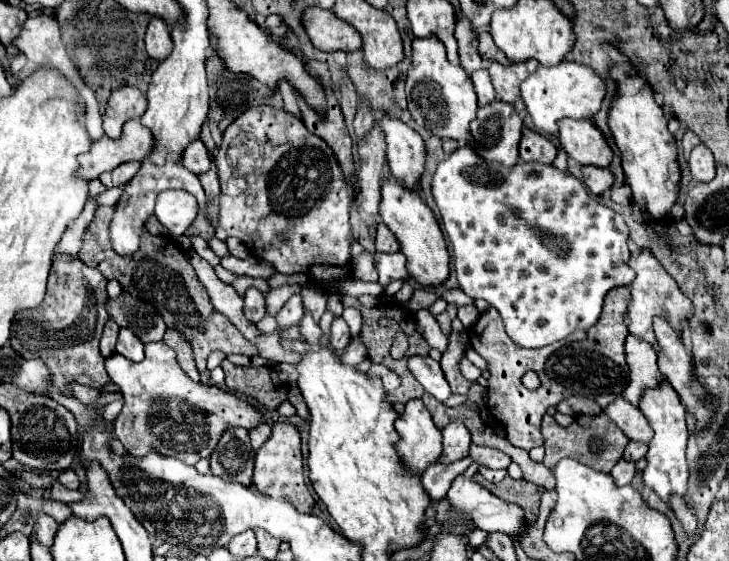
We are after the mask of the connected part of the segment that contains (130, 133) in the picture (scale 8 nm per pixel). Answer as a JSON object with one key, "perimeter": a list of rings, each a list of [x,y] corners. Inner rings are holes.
{"perimeter":[[[133,117],[123,125],[123,135],[119,139],[103,135],[93,143],[89,153],[79,157],[79,175],[85,179],[97,179],[101,173],[111,171],[121,163],[143,161],[153,149],[153,135],[141,125],[139,117]]]}

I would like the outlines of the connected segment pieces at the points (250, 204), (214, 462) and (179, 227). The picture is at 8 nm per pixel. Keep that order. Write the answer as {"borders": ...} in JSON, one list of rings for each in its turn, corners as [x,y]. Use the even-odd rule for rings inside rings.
{"borders":[[[[271,105],[247,109],[223,131],[223,143],[215,149],[213,161],[221,181],[219,223],[215,227],[217,239],[225,241],[229,237],[237,237],[249,247],[251,255],[265,259],[285,275],[305,273],[315,281],[323,281],[317,273],[329,265],[343,269],[343,277],[351,273],[349,253],[353,233],[349,225],[349,207],[353,193],[349,193],[351,187],[329,145],[321,137],[309,133],[299,117]],[[279,233],[287,235],[287,243],[281,243],[277,237]]],[[[229,427],[217,449],[211,453],[211,473],[213,475],[233,475],[241,485],[251,487],[255,451],[249,445],[249,435],[241,427]]],[[[161,191],[157,195],[155,217],[175,239],[179,239],[197,217],[197,201],[187,191]]]]}

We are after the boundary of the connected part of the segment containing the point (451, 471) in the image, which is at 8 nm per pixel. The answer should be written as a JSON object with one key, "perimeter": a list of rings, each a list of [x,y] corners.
{"perimeter":[[[465,457],[457,463],[451,463],[451,465],[443,465],[443,463],[431,465],[421,477],[421,485],[427,491],[431,503],[437,503],[437,501],[445,499],[445,493],[449,491],[449,485],[451,485],[453,477],[457,477],[461,471],[465,471],[471,463],[473,461],[469,457]]]}

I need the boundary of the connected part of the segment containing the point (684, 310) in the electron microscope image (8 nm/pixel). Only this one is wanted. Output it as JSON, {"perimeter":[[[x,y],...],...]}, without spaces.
{"perimeter":[[[641,249],[639,253],[631,253],[629,267],[635,271],[635,279],[629,285],[631,287],[631,301],[629,301],[629,311],[627,311],[629,331],[633,335],[639,335],[641,339],[645,339],[647,343],[651,343],[657,349],[657,341],[655,341],[655,335],[653,335],[651,319],[655,315],[663,315],[663,317],[667,317],[671,321],[671,325],[677,331],[681,331],[681,319],[689,319],[689,315],[693,313],[693,305],[679,291],[675,279],[663,269],[663,265],[651,255],[649,249]]]}

